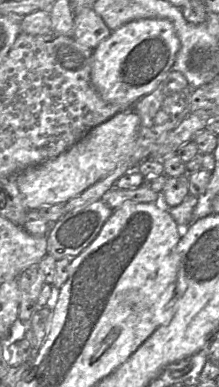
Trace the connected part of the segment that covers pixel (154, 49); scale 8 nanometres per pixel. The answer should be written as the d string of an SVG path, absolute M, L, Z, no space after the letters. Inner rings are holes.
M144 18L130 21L112 33L94 49L91 80L108 103L133 107L157 88L176 60L180 40L167 19Z

